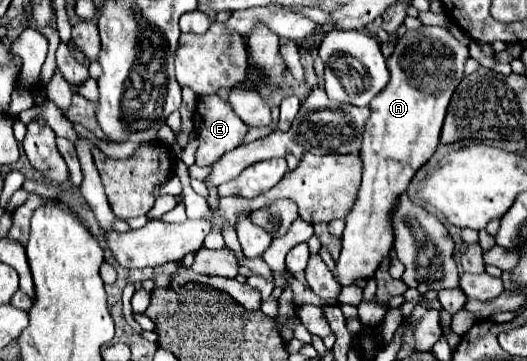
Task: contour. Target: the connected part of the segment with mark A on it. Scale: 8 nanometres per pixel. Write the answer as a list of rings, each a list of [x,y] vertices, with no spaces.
[[[421,27],[419,31],[407,31],[397,41],[391,59],[387,59],[391,81],[385,87],[385,91],[377,95],[369,105],[371,117],[365,125],[363,145],[361,145],[363,181],[361,181],[357,201],[351,213],[345,217],[347,225],[343,231],[343,249],[335,263],[335,269],[331,271],[335,281],[341,287],[355,285],[357,279],[371,279],[377,265],[389,255],[393,247],[393,229],[389,229],[389,205],[397,201],[397,197],[407,189],[415,171],[435,153],[451,95],[463,79],[463,65],[467,59],[469,59],[469,45],[457,41],[443,27]]]

